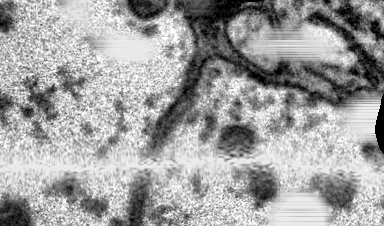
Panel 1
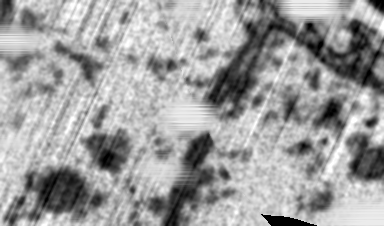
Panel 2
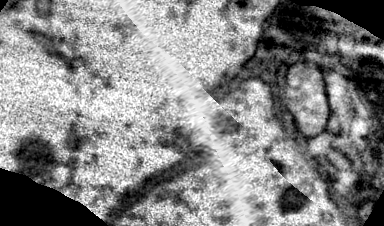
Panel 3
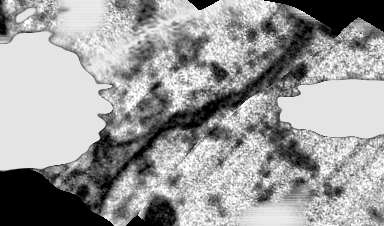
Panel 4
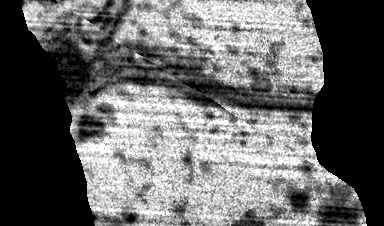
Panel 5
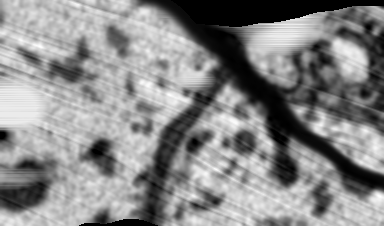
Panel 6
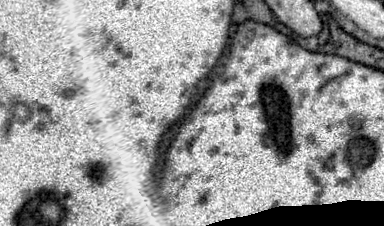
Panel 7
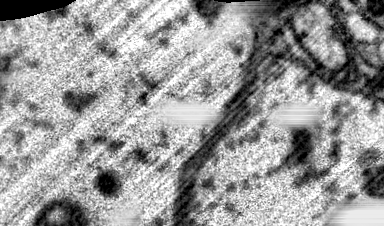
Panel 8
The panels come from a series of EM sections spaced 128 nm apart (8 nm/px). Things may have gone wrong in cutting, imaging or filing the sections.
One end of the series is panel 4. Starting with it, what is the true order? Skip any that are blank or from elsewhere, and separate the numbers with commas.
4, 6, 1, 7, 8, 2, 5, 3

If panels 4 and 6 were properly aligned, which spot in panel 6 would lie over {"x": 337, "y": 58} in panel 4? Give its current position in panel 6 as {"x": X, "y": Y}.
{"x": 112, "y": 198}

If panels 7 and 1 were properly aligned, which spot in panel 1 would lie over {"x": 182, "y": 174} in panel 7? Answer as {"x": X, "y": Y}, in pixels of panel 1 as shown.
{"x": 162, "y": 211}

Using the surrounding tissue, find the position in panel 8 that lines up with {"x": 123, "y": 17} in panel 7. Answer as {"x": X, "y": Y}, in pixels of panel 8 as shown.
{"x": 145, "y": 47}

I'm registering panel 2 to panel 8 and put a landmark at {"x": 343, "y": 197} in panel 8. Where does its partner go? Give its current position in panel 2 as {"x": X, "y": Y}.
{"x": 328, "y": 177}

